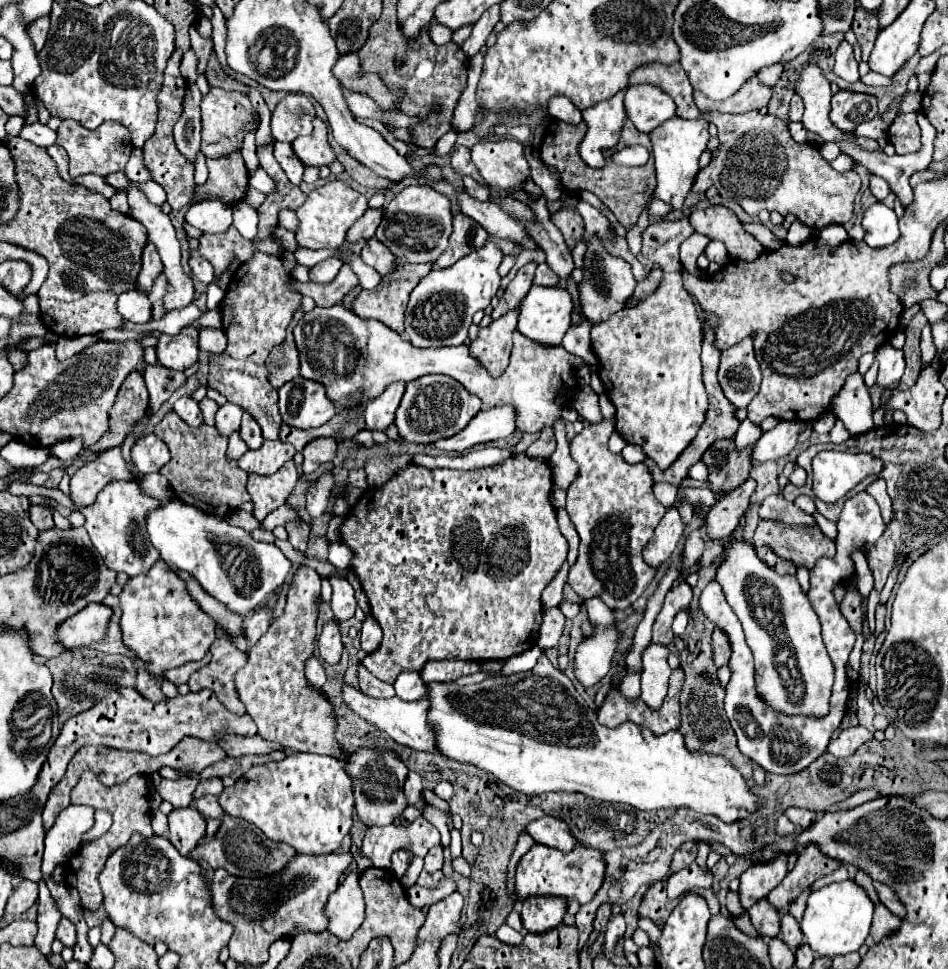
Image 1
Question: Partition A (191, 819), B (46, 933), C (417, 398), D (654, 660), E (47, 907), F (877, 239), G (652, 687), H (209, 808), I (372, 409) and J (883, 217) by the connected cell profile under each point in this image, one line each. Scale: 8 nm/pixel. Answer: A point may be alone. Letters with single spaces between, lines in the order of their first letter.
A
B E
C
D G
F J
H
I

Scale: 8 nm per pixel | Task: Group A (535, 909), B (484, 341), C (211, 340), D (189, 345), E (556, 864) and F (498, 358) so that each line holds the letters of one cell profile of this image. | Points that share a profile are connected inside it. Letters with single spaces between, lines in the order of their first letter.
A
B F
C
D
E

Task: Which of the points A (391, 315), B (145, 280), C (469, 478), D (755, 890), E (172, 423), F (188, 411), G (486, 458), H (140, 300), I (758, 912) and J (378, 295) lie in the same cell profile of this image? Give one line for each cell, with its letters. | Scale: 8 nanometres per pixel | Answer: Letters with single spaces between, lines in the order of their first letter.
A J
B
C
D
E
F
G
H
I

